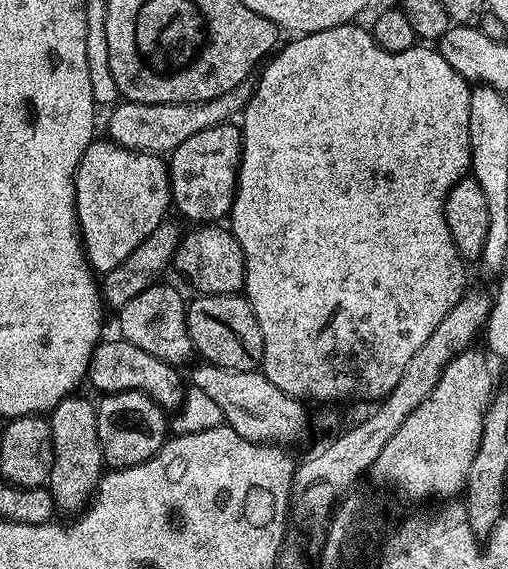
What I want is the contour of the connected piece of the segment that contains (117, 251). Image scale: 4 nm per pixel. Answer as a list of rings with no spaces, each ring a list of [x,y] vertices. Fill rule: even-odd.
[[[107,138],[93,139],[86,154],[82,154],[76,171],[76,223],[80,225],[80,240],[93,273],[103,274],[121,265],[166,220],[171,203],[168,165],[157,153],[135,152],[113,144]]]

